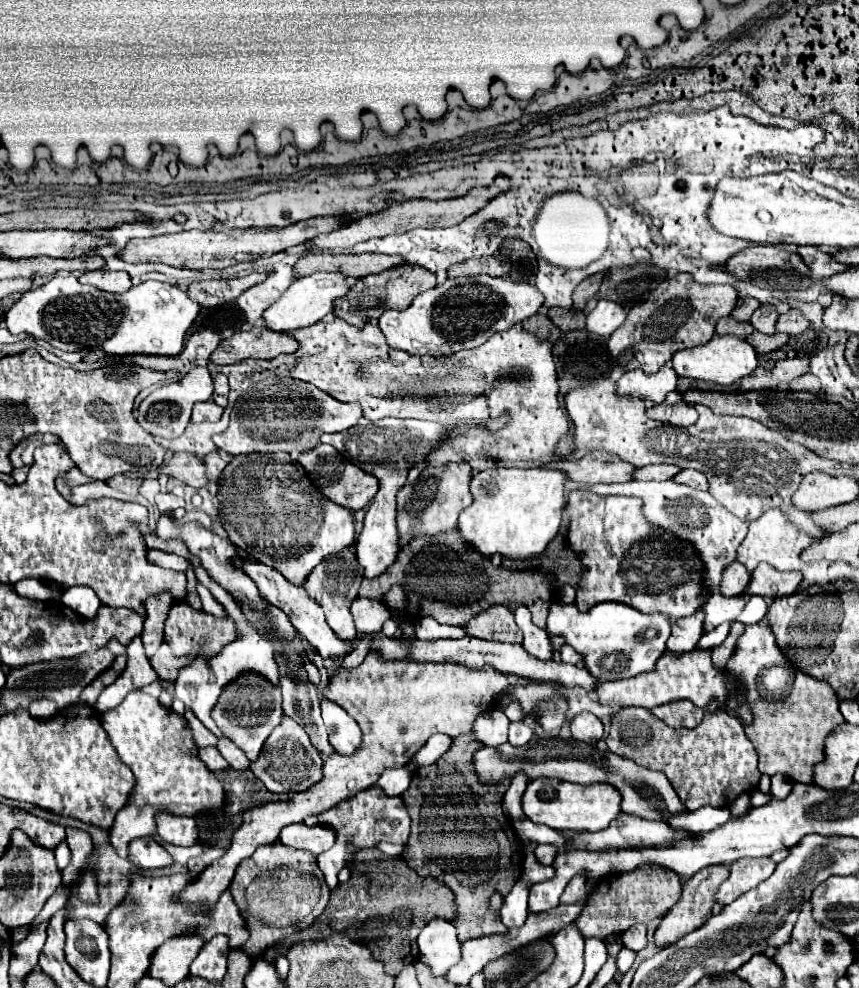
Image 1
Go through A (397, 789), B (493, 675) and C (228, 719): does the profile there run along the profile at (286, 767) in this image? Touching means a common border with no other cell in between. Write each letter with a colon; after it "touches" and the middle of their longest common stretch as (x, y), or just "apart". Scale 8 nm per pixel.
A: apart
B: touches (314, 784)
C: touches (265, 740)

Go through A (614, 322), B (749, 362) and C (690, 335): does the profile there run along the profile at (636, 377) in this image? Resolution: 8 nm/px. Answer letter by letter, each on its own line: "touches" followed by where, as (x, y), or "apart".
A: apart
B: touches (674, 370)
C: touches (645, 371)

